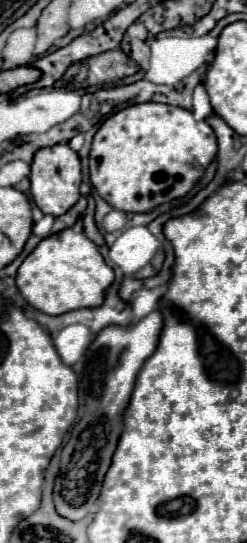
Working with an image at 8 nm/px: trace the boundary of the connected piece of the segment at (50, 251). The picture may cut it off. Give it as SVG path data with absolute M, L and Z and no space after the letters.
M63 229L37 243L17 269L17 289L25 301L47 315L61 315L73 309L97 307L103 303L103 291L113 283L115 273L105 263L97 245L83 233Z

